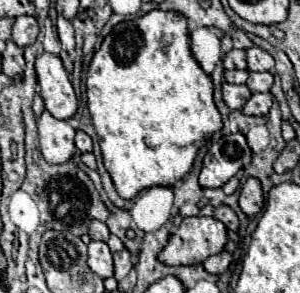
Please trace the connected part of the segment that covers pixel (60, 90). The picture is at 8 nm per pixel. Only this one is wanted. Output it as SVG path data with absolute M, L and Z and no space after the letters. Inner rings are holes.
M43 53L35 61L35 71L45 109L55 119L71 119L77 111L77 97L61 59Z

